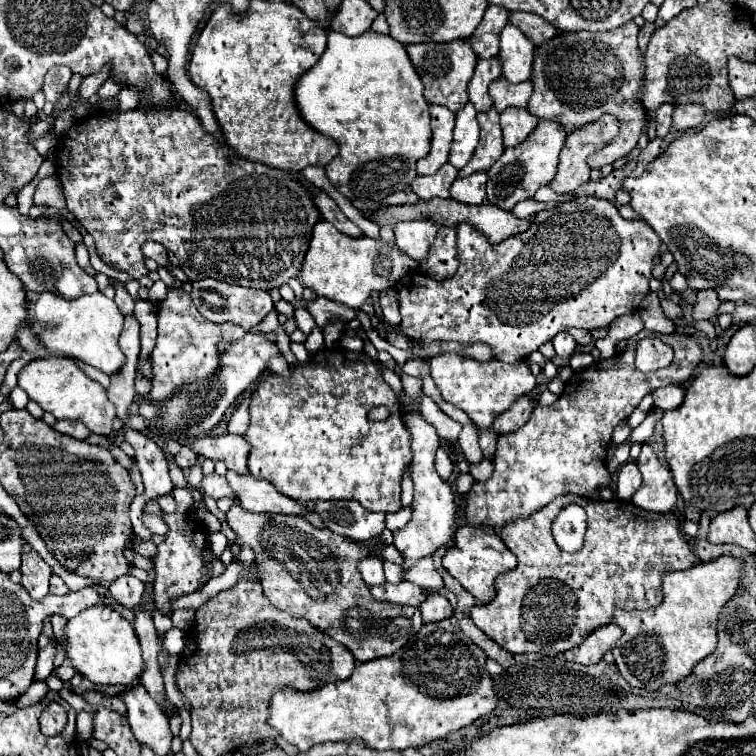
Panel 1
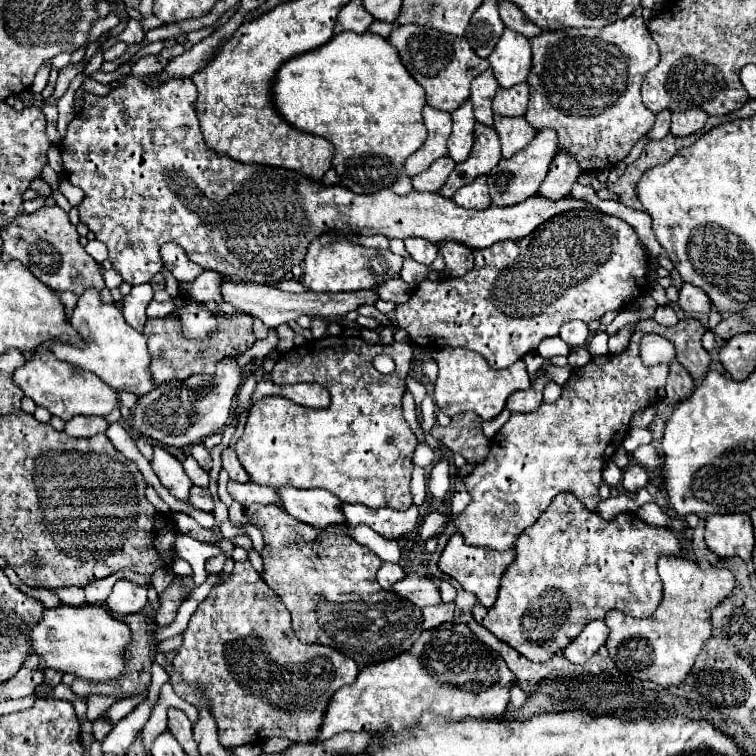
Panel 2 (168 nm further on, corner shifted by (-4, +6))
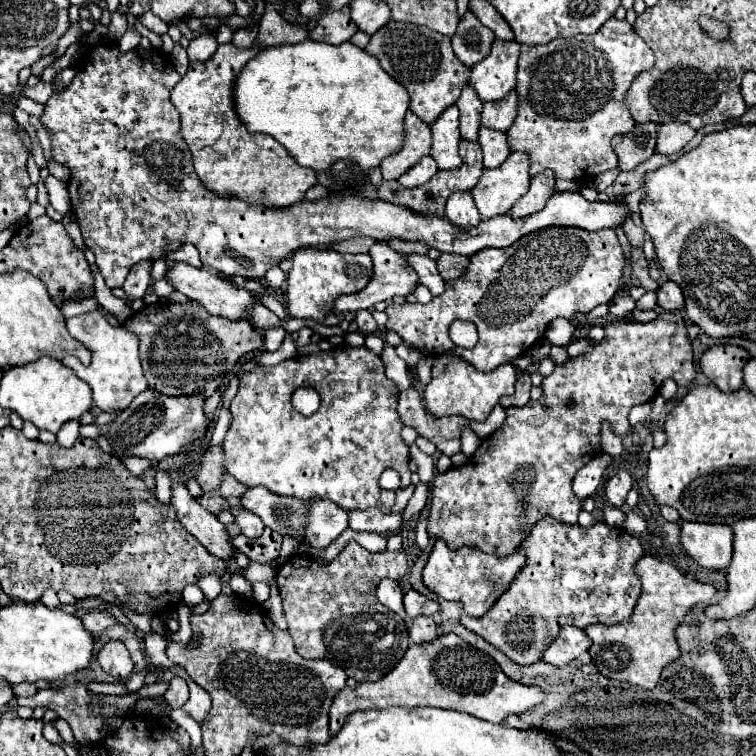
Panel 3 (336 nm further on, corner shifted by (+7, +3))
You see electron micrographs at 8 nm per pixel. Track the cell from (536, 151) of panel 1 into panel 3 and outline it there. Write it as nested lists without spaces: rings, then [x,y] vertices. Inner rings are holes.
[[[511,152],[499,168],[483,170],[477,186],[471,190],[481,218],[507,214],[529,190],[529,178],[529,156],[525,152]]]

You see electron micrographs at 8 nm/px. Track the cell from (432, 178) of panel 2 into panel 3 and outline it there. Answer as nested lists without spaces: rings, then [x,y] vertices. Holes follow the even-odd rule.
[[[425,156],[409,172],[405,172],[397,182],[403,184],[405,188],[415,188],[415,186],[421,186],[421,184],[429,182],[435,176],[437,170],[439,170],[437,162],[431,156]]]

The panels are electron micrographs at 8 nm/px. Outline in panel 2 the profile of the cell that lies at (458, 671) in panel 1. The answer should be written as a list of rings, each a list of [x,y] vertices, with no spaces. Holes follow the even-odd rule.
[[[444,623],[436,629],[422,631],[422,635],[418,637],[418,641],[412,645],[410,651],[390,661],[368,665],[352,685],[344,685],[342,689],[338,689],[324,715],[318,741],[326,741],[328,737],[334,737],[336,733],[342,733],[342,731],[376,733],[384,729],[392,729],[392,731],[410,729],[418,723],[424,711],[452,717],[452,719],[462,719],[466,715],[492,719],[506,711],[506,705],[510,703],[510,687],[516,683],[518,679],[506,667],[504,659],[496,651],[492,651],[488,645],[484,645],[466,625]]]

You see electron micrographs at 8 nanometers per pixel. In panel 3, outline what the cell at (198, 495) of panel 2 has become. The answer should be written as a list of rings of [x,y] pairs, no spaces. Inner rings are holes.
[[[205,492],[205,494],[201,494],[199,498],[197,498],[197,502],[205,508],[205,510],[209,510],[211,514],[219,514],[219,512],[223,512],[223,510],[227,510],[229,508],[229,504],[227,504],[227,500],[219,494],[219,492]]]

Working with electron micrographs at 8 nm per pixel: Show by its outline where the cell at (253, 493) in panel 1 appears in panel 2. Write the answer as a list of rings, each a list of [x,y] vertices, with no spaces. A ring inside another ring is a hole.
[[[278,489],[278,495],[284,503],[284,509],[296,517],[296,521],[314,525],[316,529],[326,529],[330,525],[342,525],[342,501],[324,489]]]

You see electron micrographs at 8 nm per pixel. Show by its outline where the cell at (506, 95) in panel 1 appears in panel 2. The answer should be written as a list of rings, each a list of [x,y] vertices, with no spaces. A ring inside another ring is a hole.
[[[518,83],[512,89],[498,89],[492,101],[494,115],[504,115],[504,117],[524,115],[526,105],[528,105],[528,83]]]

